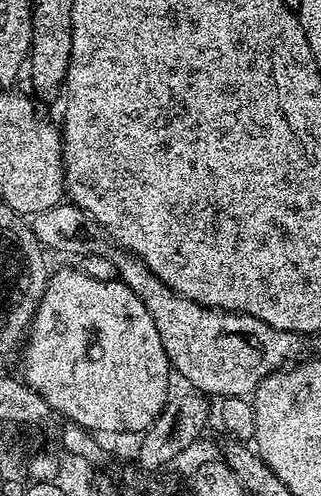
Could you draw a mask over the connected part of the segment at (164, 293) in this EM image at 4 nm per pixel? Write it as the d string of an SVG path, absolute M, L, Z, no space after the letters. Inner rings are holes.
M61 202L31 217L32 233L49 253L65 252L68 256L84 256L84 240L96 240L90 246L94 255L106 255L114 262L119 280L124 283L150 310L154 326L158 326L158 338L162 338L162 350L166 350L171 371L189 384L189 389L205 397L251 397L256 388L271 372L288 366L301 355L305 337L299 332L274 330L253 316L241 312L224 312L221 308L207 308L185 296L177 296L170 286L162 282L132 252L114 246L105 238L104 227L86 210L71 202ZM100 239L104 240L100 240ZM296 356L296 357L295 357Z

